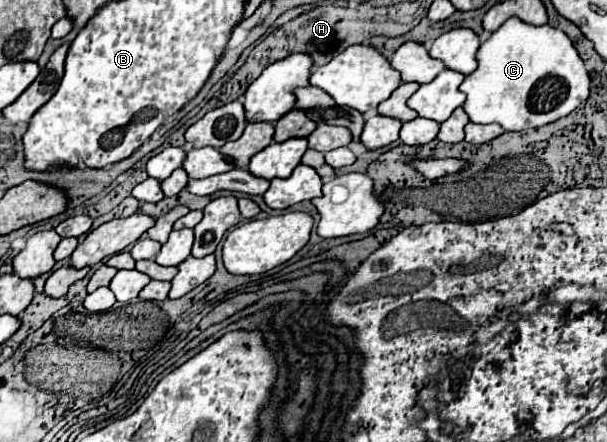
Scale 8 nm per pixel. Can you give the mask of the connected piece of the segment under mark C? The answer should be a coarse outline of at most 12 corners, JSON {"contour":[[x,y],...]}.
{"contour":[[513,16],[461,84],[471,122],[521,132],[589,98],[571,38]]}

